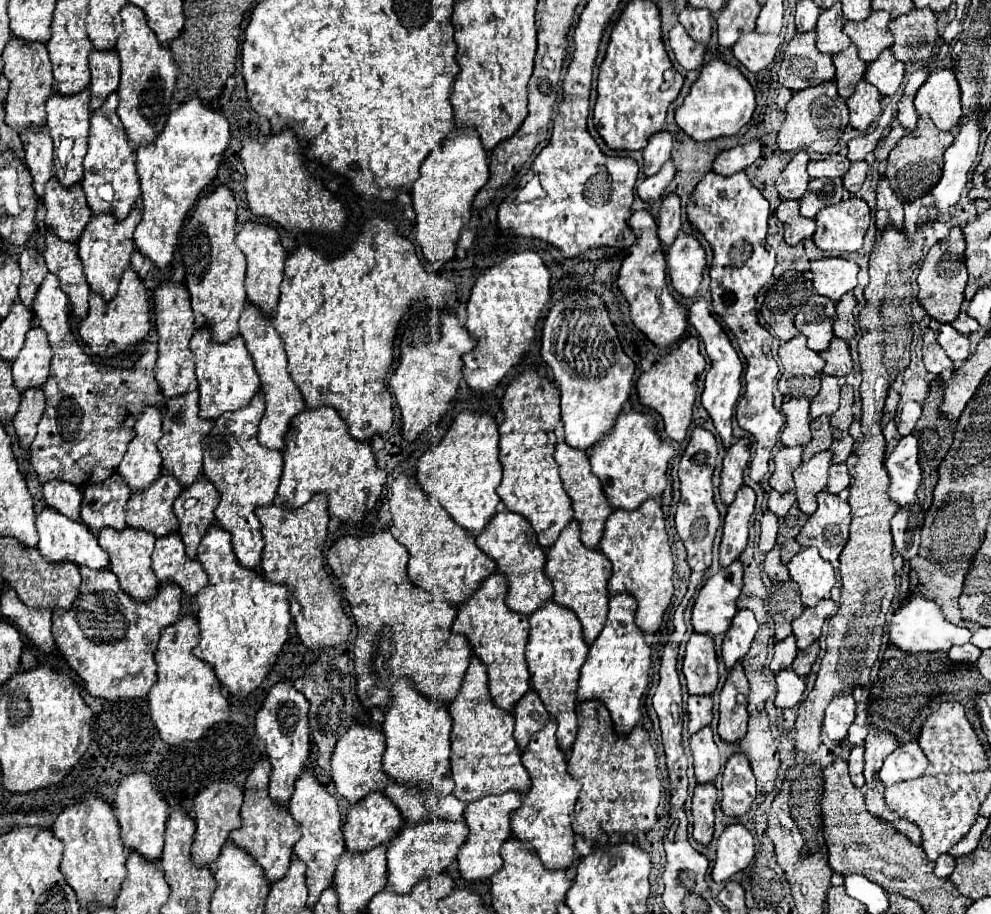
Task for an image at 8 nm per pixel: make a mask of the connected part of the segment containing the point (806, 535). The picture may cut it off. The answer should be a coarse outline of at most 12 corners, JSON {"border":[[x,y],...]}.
{"border":[[817,494],[817,512],[797,534],[837,562],[849,538],[851,508]]}

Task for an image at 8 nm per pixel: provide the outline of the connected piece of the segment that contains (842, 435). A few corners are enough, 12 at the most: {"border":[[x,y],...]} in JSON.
{"border":[[835,430],[831,444],[833,464],[845,462],[855,440]]}

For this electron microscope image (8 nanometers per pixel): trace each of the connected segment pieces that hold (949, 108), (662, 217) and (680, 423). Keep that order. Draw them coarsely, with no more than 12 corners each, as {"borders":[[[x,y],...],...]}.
{"borders":[[[949,68],[929,74],[915,96],[919,116],[939,130],[961,118],[959,84]],[[667,194],[659,210],[659,240],[681,230],[681,200]],[[685,338],[637,380],[641,404],[683,442],[697,378],[699,340]]]}

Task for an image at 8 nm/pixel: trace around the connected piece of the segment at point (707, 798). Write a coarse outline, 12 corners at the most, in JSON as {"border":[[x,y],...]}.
{"border":[[697,784],[693,792],[693,838],[713,838],[717,788]]}

